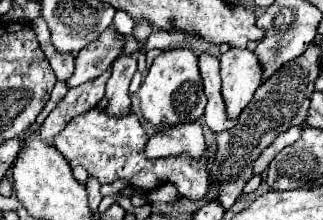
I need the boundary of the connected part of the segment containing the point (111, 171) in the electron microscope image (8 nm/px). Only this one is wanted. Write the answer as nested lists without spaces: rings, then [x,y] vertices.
[[[98,107],[68,121],[66,127],[54,137],[56,149],[70,161],[70,165],[82,165],[100,183],[114,183],[116,179],[124,179],[136,191],[146,193],[164,183],[174,183],[178,191],[188,199],[202,199],[208,193],[208,151],[200,159],[194,159],[188,153],[180,153],[168,159],[148,159],[144,155],[146,143],[148,133],[144,131],[140,119],[134,113],[118,117]]]

